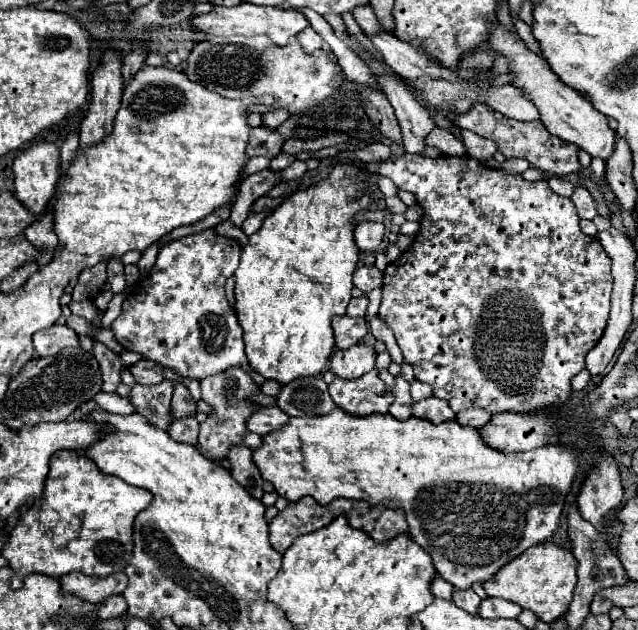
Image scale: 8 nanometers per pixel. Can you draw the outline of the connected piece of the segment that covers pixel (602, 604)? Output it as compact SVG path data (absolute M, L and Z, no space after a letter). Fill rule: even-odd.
M595 594L593 602L591 602L591 612L593 614L607 614L611 608L613 608L613 602L611 600L603 598L601 594Z

